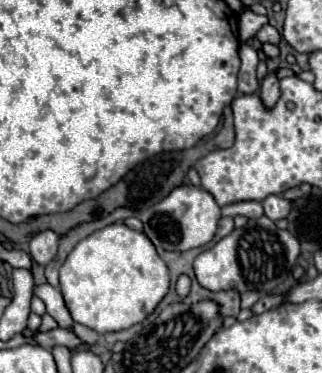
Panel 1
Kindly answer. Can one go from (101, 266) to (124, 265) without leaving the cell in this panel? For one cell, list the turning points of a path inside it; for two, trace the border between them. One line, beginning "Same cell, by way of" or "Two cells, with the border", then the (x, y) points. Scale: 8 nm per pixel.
Same cell, by way of (113, 262)

